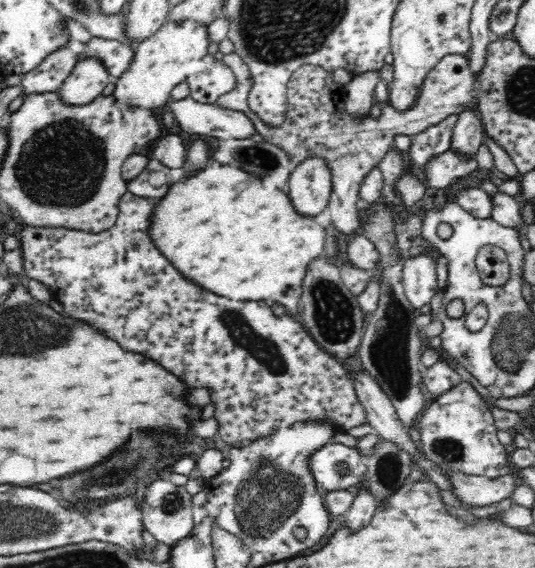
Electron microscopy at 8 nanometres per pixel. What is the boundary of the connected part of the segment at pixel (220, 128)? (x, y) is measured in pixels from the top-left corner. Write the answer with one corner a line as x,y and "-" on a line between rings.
191,96
174,100
171,110
181,130
191,135
249,139
256,132
253,123
243,113
221,108
217,103
201,103

